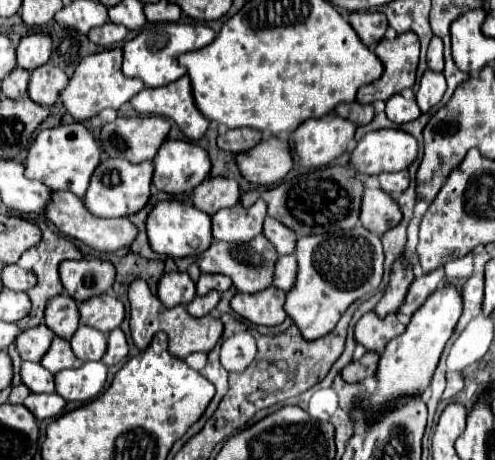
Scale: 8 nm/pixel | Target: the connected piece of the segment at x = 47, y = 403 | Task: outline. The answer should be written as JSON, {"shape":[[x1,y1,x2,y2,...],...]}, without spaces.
{"shape":[[31,393,23,405,37,417,37,419,49,419,49,417,57,417,63,413,65,407,65,399,59,397,57,393]]}

